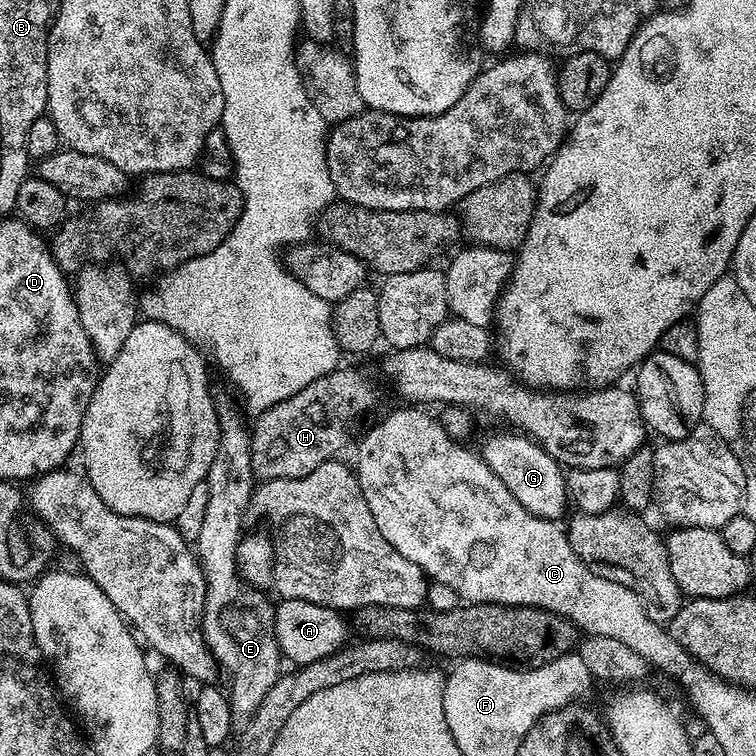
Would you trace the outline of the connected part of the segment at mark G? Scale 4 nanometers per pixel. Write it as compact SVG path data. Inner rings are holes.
M512 430L504 431L508 432L500 432L485 442L482 449L484 464L490 466L498 478L502 478L506 490L510 490L510 494L518 498L526 510L530 510L530 514L543 520L563 521L564 511L570 508L565 469L554 458L550 458L550 454L546 454L546 450L535 440Z

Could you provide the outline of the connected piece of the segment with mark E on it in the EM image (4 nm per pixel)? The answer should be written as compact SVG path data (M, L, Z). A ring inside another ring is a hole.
M221 407L220 441L218 450L214 454L214 462L206 465L208 477L208 501L206 514L202 514L202 530L194 541L194 551L200 562L200 569L204 572L204 615L200 622L200 631L204 633L204 643L216 660L219 671L228 675L226 687L229 706L237 721L247 722L258 710L258 706L267 691L278 682L282 675L282 657L278 638L274 634L274 614L276 609L273 601L268 601L259 588L249 588L236 573L236 548L240 545L244 524L244 514L248 514L254 495L254 477L252 475L252 437L249 429L244 428L240 416L232 408Z

